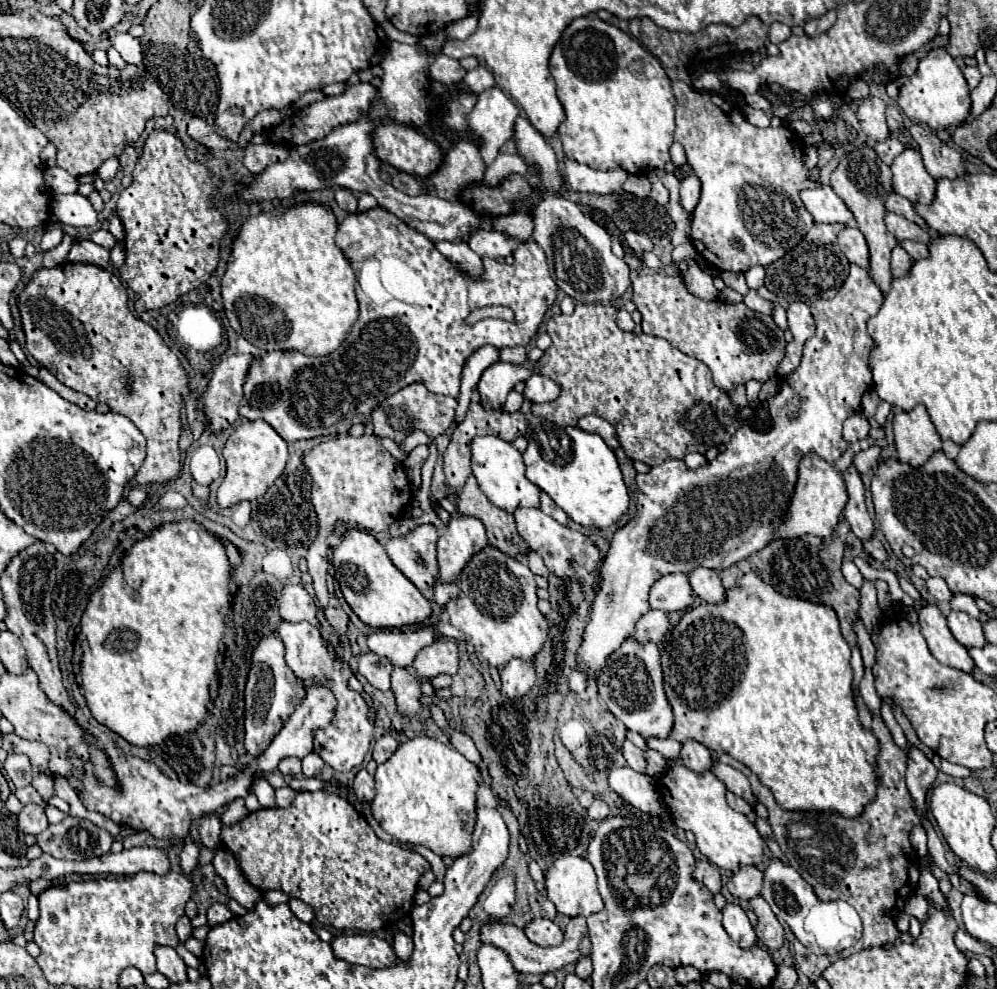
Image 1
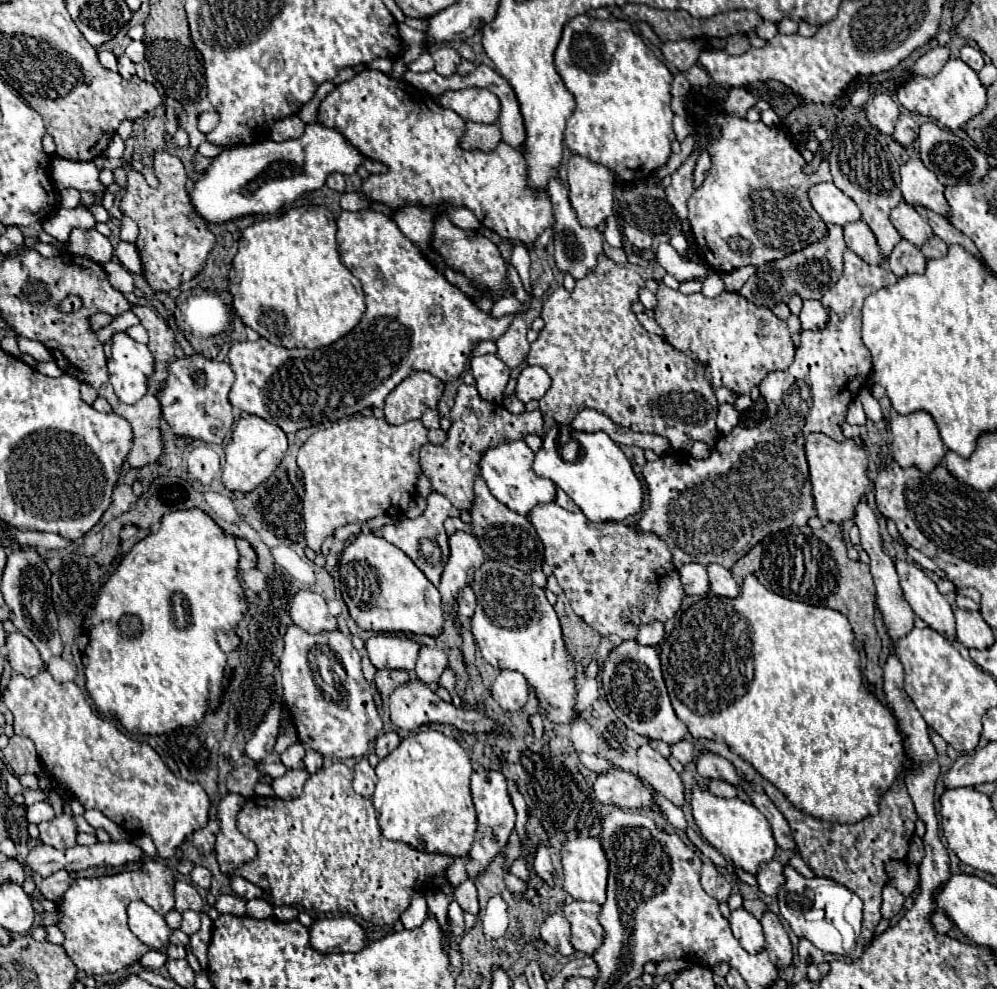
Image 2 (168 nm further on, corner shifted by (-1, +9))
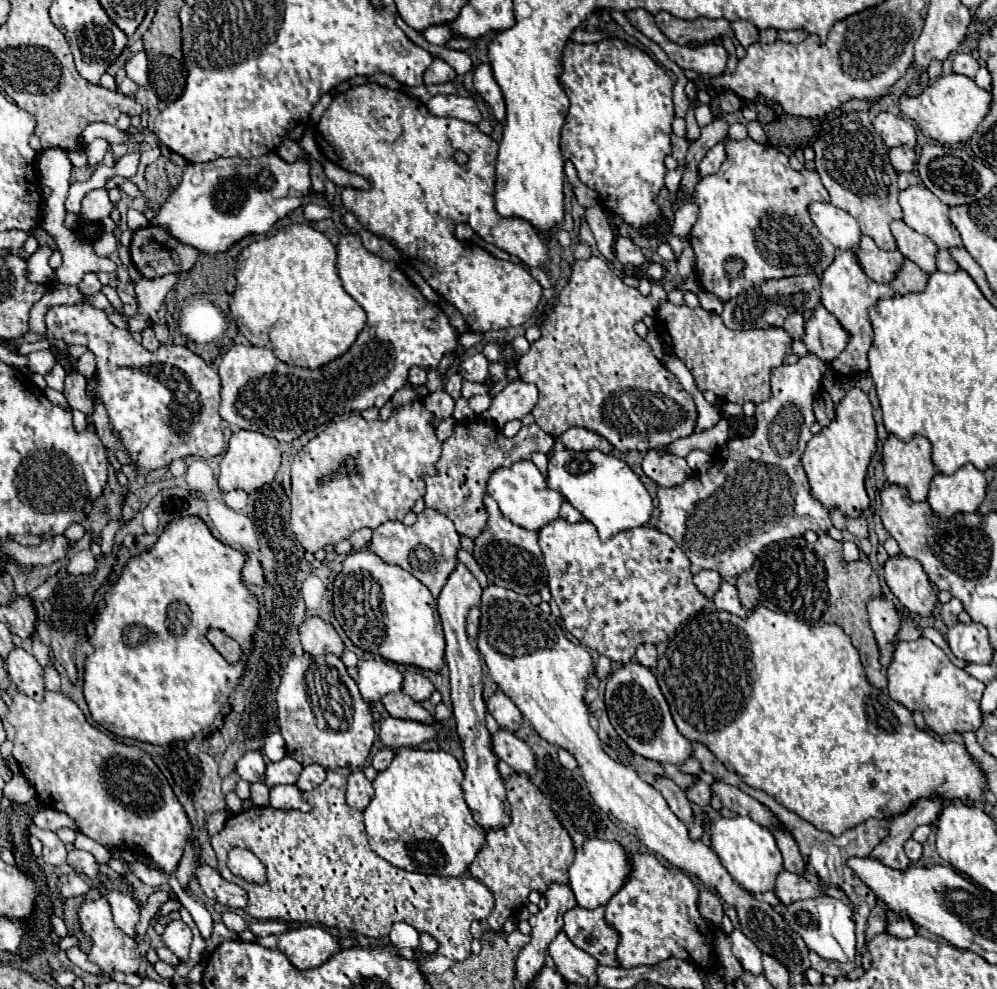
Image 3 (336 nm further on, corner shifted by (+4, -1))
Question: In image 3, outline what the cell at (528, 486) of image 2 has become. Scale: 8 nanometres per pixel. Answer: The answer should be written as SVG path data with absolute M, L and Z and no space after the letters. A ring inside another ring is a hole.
M520 460L508 468L498 468L488 480L488 494L498 502L504 518L526 530L540 530L544 524L556 520L564 500L562 494L546 488L544 476L530 460Z

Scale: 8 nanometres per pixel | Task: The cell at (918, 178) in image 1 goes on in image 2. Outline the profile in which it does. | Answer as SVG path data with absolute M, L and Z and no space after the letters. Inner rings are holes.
M911 158L901 166L901 192L909 206L929 208L941 216L949 214L949 204L943 194L945 186L937 176L923 166L919 158Z

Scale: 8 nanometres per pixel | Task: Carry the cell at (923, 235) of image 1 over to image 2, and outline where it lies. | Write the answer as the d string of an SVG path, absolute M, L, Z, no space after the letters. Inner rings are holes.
M905 202L895 206L891 210L891 222L897 228L897 232L911 244L921 246L929 236L933 236L931 226L917 214L917 210Z

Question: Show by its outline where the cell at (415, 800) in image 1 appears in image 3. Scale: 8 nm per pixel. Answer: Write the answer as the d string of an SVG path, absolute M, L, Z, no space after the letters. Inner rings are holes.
M402 748L402 750L394 756L392 764L390 764L384 772L378 772L376 780L372 782L376 794L374 794L372 802L366 806L366 810L364 810L366 834L368 834L368 840L370 840L372 850L374 850L380 858L384 858L384 860L388 860L390 864L394 864L394 866L398 866L398 868L404 868L404 870L414 870L414 872L422 872L422 874L438 874L438 876L460 876L460 874L464 874L464 872L468 870L468 866L472 864L472 860L476 858L476 854L480 852L480 848L484 846L486 834L480 830L480 826L476 826L476 822L474 822L474 818L472 818L472 812L468 810L468 806L466 806L466 802L464 802L464 792L462 792L462 788L460 788L462 780L464 780L464 772L462 772L458 760L456 760L452 754L448 754L448 752L444 752L444 750Z

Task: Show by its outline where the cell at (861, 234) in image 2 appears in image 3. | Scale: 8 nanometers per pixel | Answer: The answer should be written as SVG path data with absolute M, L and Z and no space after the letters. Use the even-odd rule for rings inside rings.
M862 236L858 246L852 248L858 264L862 266L864 274L872 278L874 282L888 284L892 280L892 274L896 274L896 266L904 260L904 256L894 250L894 252L884 252L880 250L870 236Z

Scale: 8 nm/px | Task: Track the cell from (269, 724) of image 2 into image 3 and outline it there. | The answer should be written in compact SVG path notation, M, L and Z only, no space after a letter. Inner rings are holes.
M262 750L246 752L238 760L238 764L236 764L238 776L244 778L244 780L248 780L248 782L260 782L260 780L264 780L264 770L266 770L266 764L264 764Z

